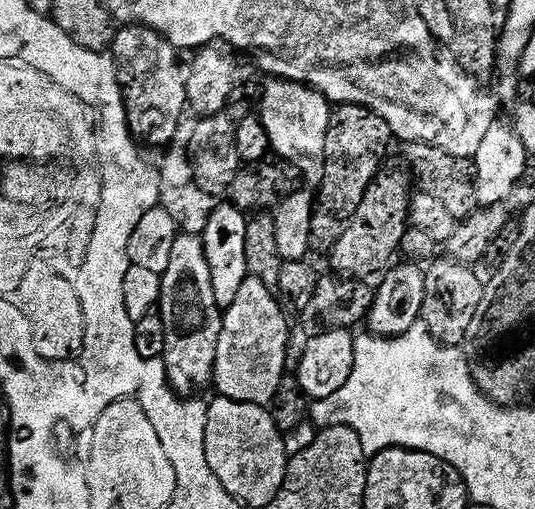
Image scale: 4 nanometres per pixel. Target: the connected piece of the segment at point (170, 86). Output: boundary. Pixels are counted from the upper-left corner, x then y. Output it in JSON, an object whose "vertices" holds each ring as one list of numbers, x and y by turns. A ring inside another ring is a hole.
{"vertices":[[123,25,116,30,115,40,111,42,109,54,115,60,115,72,119,78,119,87,123,91,123,104,127,110,127,124,131,134,140,144,166,148,177,133,187,106,187,76,185,67,179,64,180,52,161,33,148,27]]}

